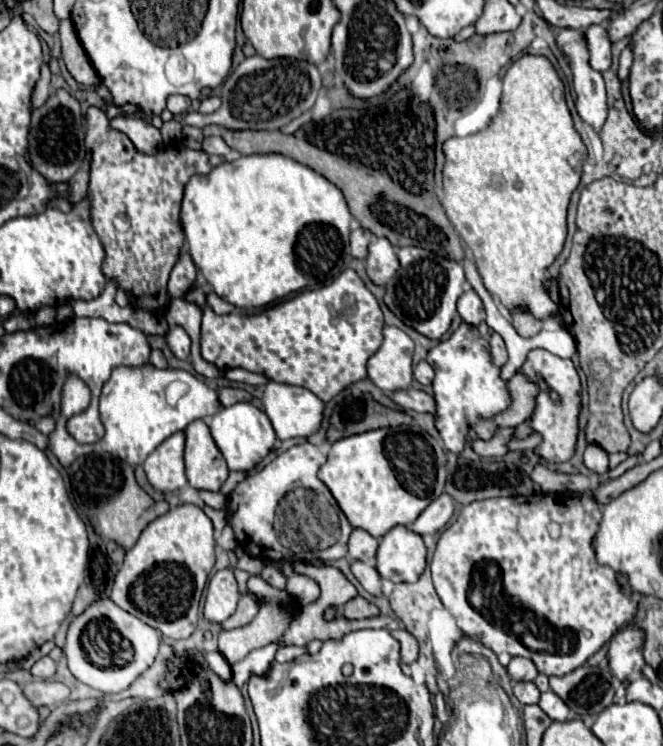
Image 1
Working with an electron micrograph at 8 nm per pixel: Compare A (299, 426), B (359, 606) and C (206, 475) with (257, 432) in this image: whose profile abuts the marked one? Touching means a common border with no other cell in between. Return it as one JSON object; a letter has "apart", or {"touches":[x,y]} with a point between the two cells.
{"A":{"touches":[271,425]},"B":"apart","C":{"touches":[217,445]}}

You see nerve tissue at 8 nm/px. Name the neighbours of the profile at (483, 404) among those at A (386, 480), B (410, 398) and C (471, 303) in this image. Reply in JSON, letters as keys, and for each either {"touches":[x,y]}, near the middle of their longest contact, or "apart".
{"A":{"touches":[442,445]},"B":{"touches":[435,405]},"C":{"touches":[469,324]}}

